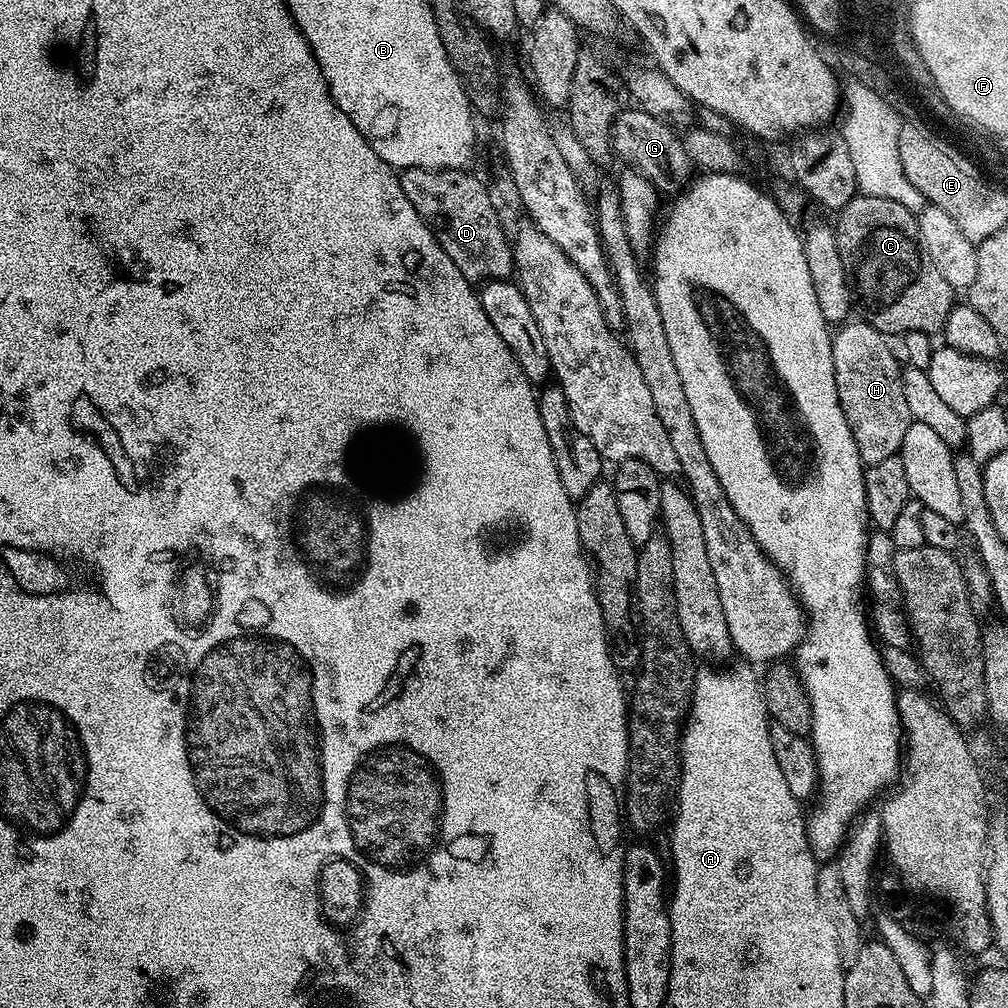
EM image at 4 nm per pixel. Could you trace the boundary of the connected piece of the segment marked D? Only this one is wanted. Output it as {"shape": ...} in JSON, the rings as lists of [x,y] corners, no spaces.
{"shape":[[[406,168],[399,173],[399,178],[406,198],[410,198],[410,206],[418,210],[422,222],[426,222],[442,250],[446,250],[450,262],[462,270],[473,286],[483,286],[490,280],[506,280],[513,275],[514,244],[494,212],[489,185],[470,173],[468,170]]]}

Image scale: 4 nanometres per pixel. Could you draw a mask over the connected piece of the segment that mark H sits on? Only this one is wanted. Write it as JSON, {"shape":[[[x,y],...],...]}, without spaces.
{"shape":[[[852,320],[841,325],[835,331],[832,340],[831,356],[834,358],[835,386],[838,388],[839,404],[842,406],[851,433],[854,434],[860,460],[866,466],[897,455],[904,442],[906,431],[913,422],[910,406],[907,405],[901,386],[902,366],[899,357],[896,358],[888,343],[890,342],[887,335],[865,320],[858,322]]]}

